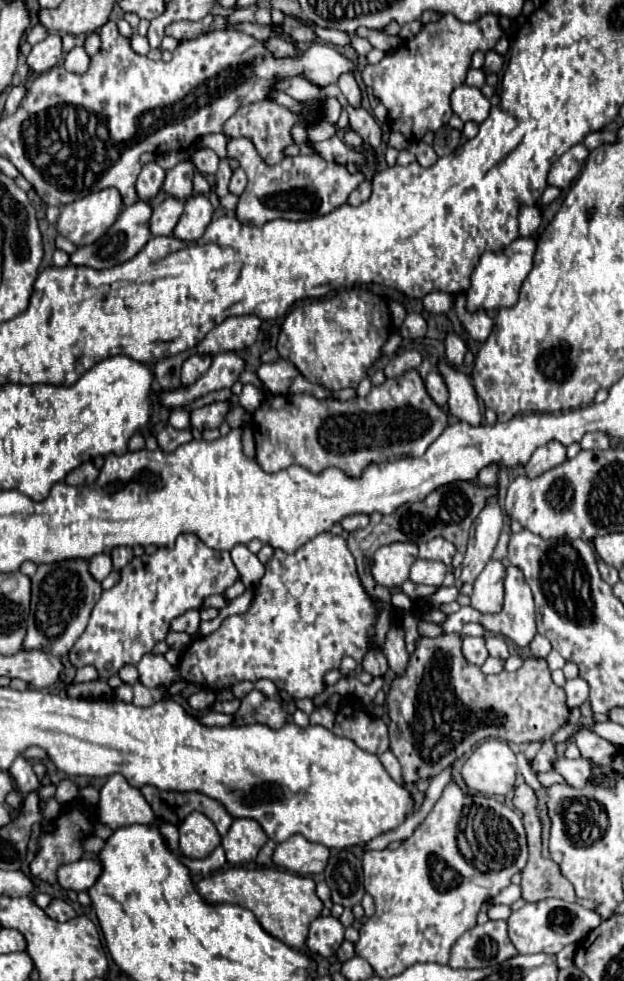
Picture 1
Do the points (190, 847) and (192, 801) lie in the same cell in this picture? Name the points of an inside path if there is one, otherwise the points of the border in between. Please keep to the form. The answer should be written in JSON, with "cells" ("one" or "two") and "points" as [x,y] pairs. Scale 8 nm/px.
{"cells":"two","points":[[178,828],[187,815],[199,812],[213,821],[222,838]]}

